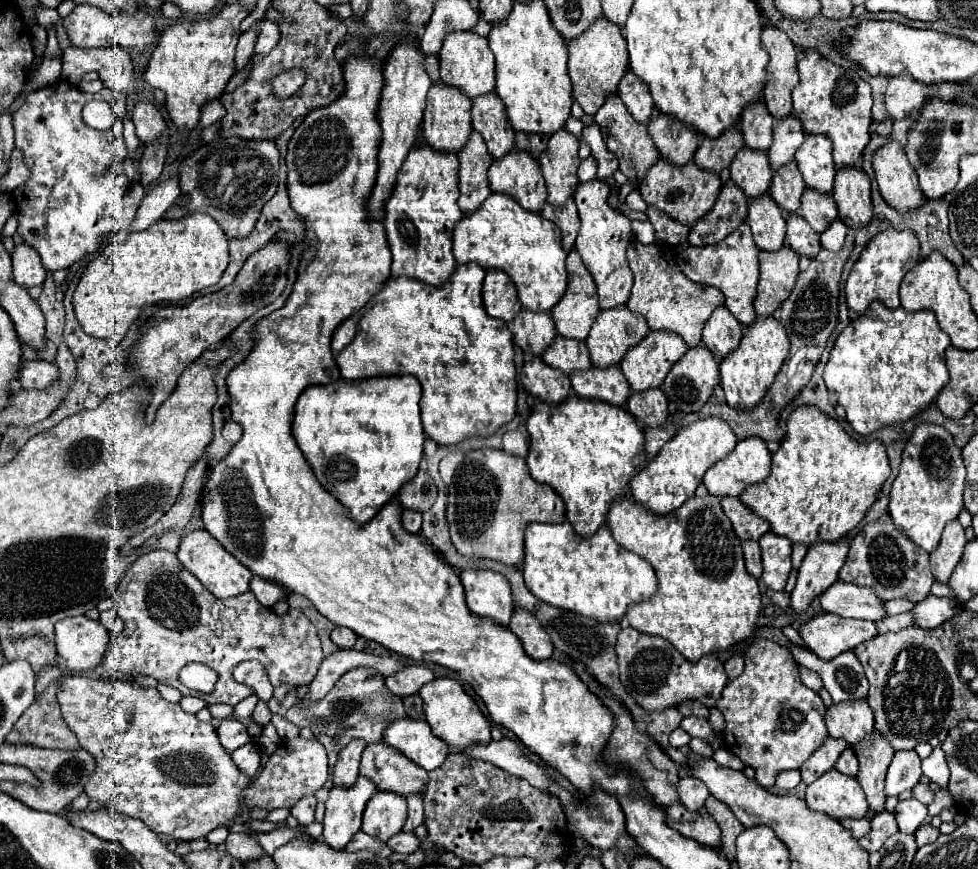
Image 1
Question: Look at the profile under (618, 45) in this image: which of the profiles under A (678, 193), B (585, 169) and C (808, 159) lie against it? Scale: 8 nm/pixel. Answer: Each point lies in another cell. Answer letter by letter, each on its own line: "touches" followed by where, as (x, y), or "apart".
A: apart
B: apart
C: apart

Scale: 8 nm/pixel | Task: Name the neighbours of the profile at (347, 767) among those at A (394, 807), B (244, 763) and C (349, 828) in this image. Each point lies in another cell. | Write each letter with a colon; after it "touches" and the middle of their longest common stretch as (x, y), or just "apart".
A: apart
B: apart
C: touches (348, 784)

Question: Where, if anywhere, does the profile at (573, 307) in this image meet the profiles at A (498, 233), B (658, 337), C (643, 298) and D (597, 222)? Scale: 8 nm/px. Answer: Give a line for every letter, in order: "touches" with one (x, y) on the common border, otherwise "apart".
A: touches (566, 282)
B: apart
C: apart
D: touches (591, 276)

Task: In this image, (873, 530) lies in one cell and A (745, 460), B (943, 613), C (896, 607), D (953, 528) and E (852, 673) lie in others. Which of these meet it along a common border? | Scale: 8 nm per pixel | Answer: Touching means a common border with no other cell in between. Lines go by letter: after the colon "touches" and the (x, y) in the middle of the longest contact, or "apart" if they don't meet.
A: apart
B: touches (922, 598)
C: touches (900, 598)
D: touches (930, 568)
E: apart

